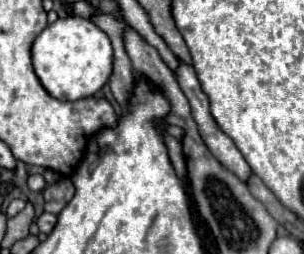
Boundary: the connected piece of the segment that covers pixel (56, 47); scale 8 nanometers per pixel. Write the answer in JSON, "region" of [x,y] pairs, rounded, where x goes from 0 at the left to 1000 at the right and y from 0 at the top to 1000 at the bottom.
{"region":[[[207,67],[155,98],[115,154],[102,209],[135,335],[168,382],[207,398],[306,382],[359,319],[372,272],[372,185],[352,130],[280,67]]]}

